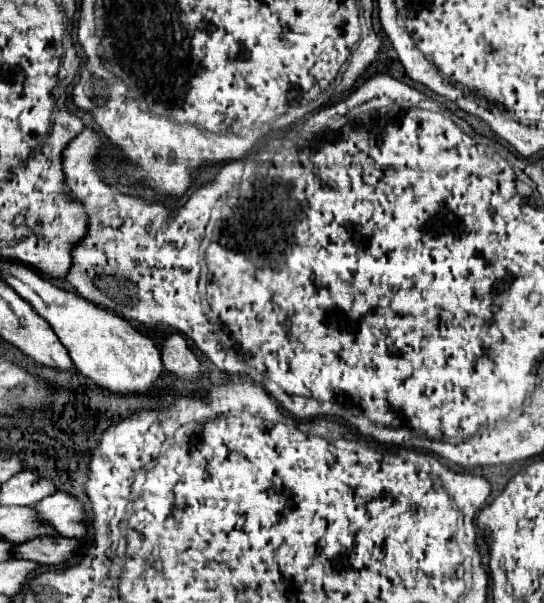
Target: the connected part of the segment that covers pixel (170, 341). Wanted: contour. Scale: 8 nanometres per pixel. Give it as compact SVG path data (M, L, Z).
M167 334L161 344L161 362L163 368L183 376L187 380L197 380L201 374L201 364L195 354L187 348L187 342L181 334Z

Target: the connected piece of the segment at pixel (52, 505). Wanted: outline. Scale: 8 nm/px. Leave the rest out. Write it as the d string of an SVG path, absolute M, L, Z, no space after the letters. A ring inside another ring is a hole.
M65 492L47 496L45 500L33 504L37 520L55 528L59 536L83 538L85 536L85 514L81 504Z

